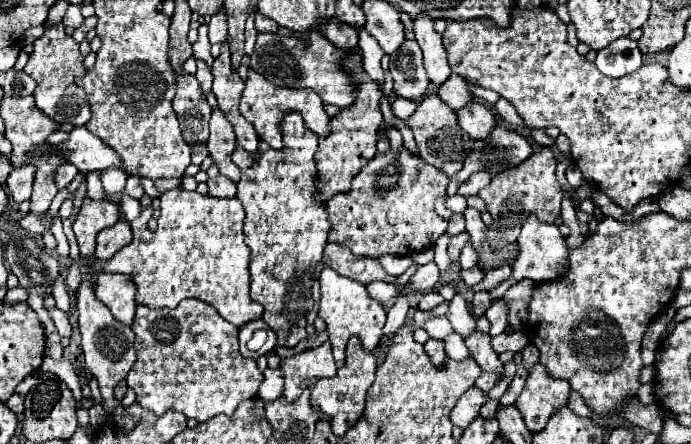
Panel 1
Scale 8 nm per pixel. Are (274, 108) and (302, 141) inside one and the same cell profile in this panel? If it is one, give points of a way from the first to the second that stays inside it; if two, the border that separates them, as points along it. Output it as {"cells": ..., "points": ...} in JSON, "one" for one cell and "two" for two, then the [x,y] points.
{"cells":"two","points":[[283,149],[282,123],[288,113],[298,113],[298,115],[301,115],[304,127],[308,128],[308,131],[315,132],[320,139]]}

